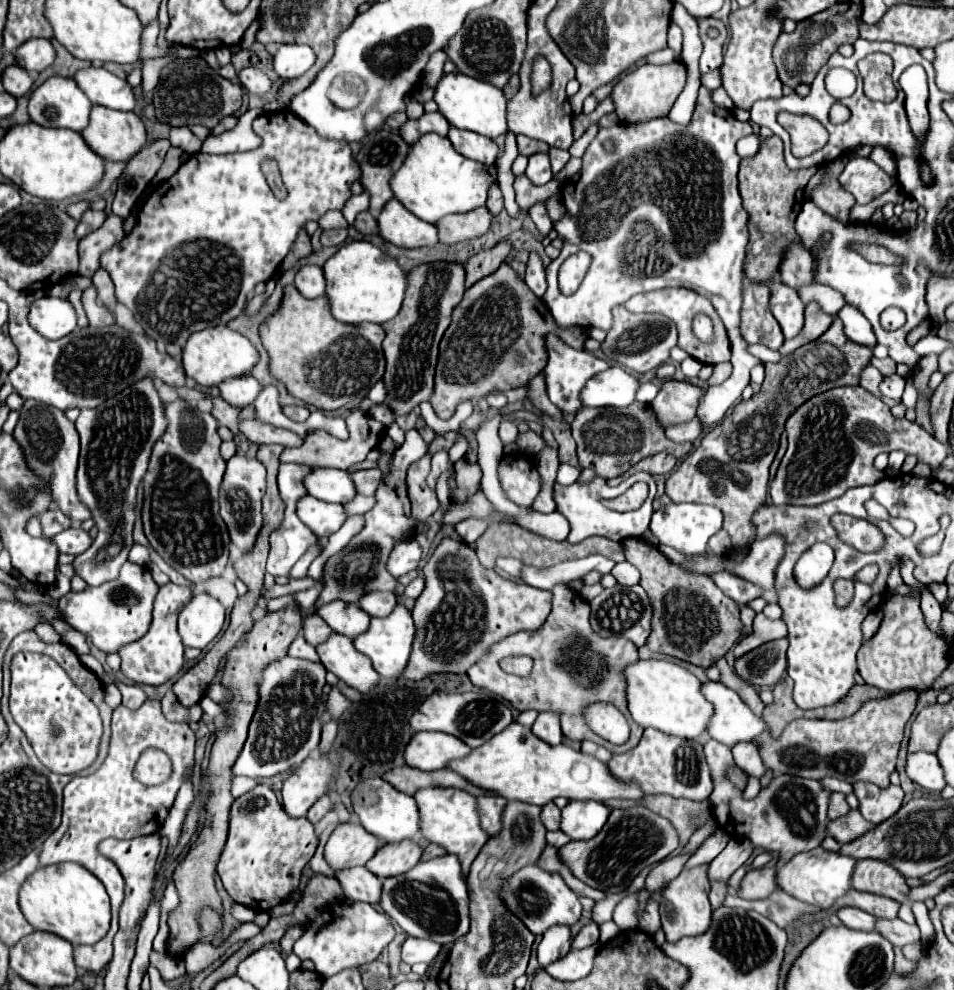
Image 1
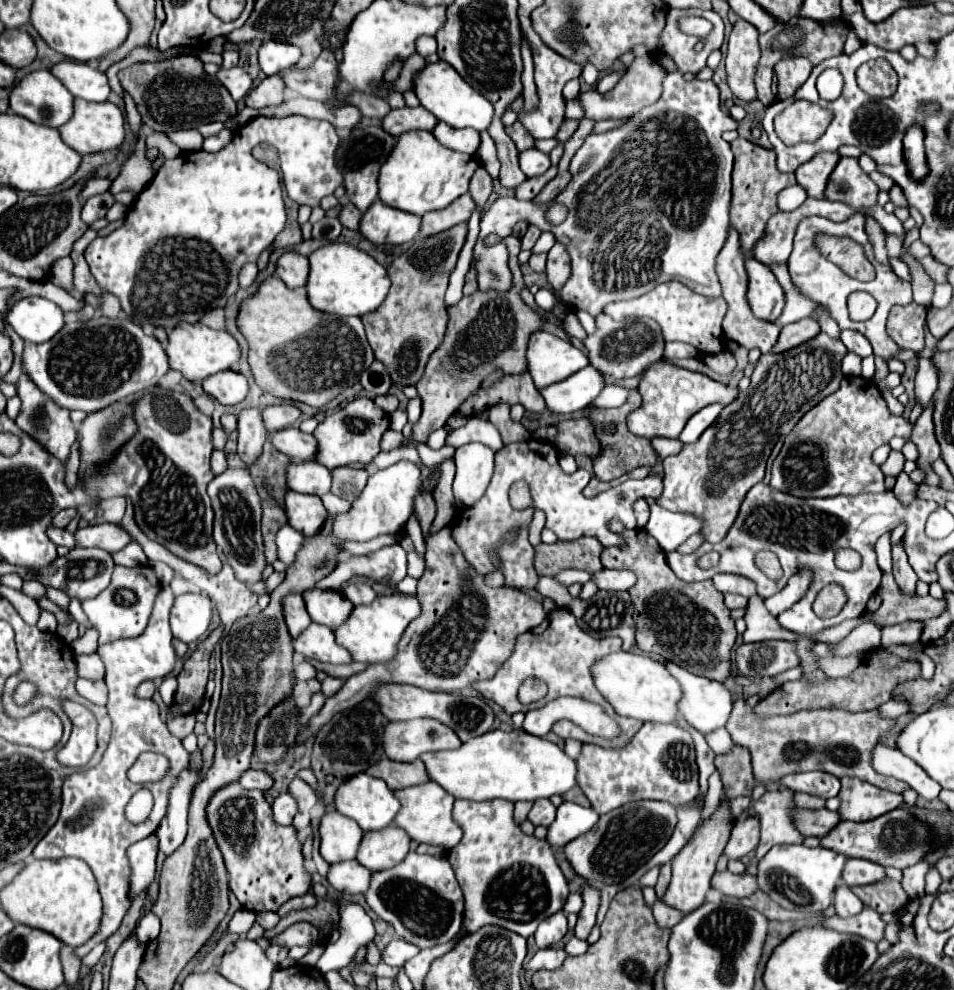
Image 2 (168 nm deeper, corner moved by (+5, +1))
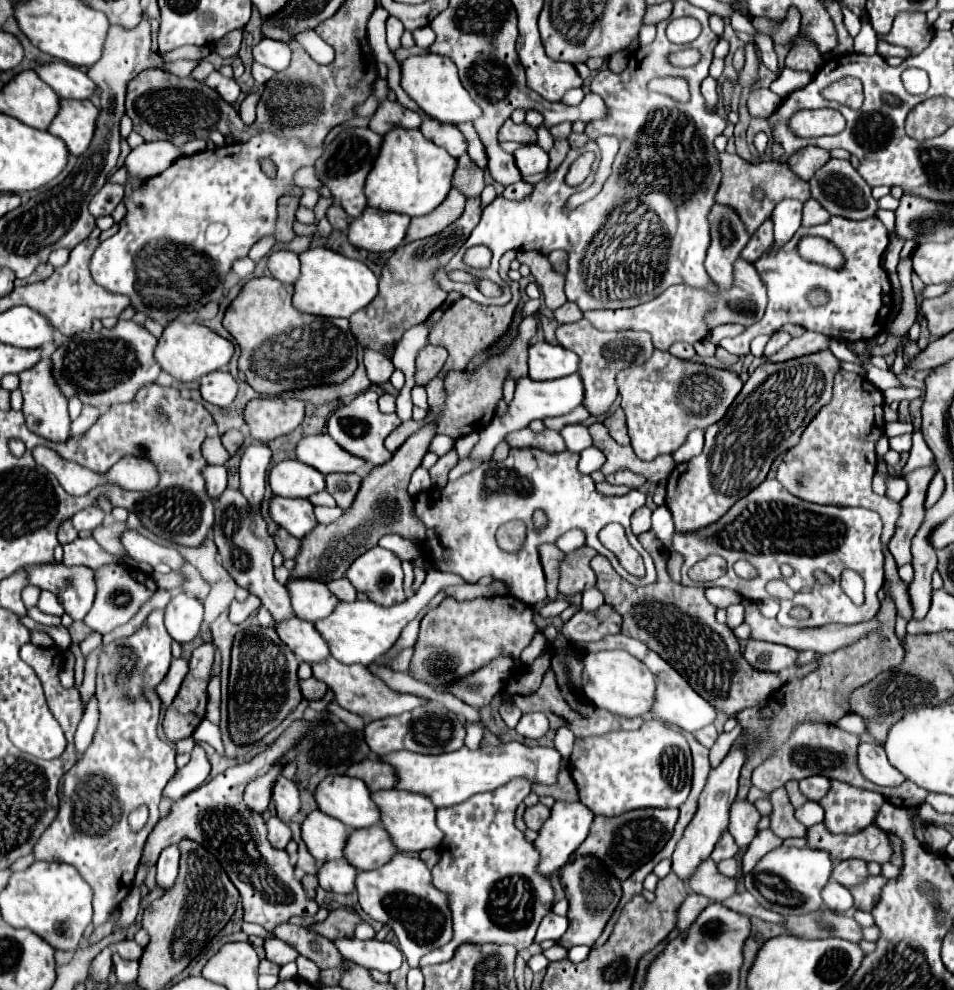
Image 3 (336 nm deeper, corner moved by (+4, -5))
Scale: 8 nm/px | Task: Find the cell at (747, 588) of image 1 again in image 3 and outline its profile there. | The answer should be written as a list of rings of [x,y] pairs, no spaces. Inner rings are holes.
[[[730,605],[726,609],[726,625],[730,629],[736,629],[744,621],[744,607],[742,605]]]

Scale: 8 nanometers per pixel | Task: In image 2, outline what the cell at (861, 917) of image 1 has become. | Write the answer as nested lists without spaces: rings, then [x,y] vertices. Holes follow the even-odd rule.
[[[845,885],[837,887],[837,893],[833,897],[833,907],[835,907],[835,913],[839,917],[853,917],[853,915],[863,911],[863,903]]]

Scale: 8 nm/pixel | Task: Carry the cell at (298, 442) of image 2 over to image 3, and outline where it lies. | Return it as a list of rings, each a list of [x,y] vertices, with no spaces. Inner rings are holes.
[[[310,435],[298,441],[298,461],[318,469],[320,473],[364,473],[368,467],[366,459],[344,451],[330,435]]]

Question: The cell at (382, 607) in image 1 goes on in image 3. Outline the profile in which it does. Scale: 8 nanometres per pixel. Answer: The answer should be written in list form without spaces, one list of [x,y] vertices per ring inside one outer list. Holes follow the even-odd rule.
[[[346,577],[328,581],[326,585],[328,585],[328,589],[330,589],[340,601],[354,601],[354,599],[356,599],[356,589],[352,587],[352,583],[350,583]]]

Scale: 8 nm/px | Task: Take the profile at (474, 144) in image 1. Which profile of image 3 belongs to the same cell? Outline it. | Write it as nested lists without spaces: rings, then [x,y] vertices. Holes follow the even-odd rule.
[[[424,119],[420,131],[428,141],[446,149],[452,157],[458,157],[462,151],[466,151],[466,139],[454,125],[442,125],[436,119]]]

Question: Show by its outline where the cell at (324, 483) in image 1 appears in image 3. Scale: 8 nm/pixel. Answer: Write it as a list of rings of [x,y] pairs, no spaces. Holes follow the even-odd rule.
[[[286,459],[274,465],[268,483],[272,493],[280,497],[310,497],[324,491],[324,475],[296,459]]]

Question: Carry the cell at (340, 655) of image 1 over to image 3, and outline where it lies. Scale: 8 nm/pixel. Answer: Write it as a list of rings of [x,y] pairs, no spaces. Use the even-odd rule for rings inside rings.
[[[290,617],[286,621],[276,621],[274,629],[300,661],[314,663],[330,657],[326,641],[318,635],[316,627],[310,621]]]

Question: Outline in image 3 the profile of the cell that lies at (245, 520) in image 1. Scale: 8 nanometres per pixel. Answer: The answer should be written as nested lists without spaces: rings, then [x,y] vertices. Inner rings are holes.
[[[226,489],[216,501],[214,543],[218,547],[222,567],[232,575],[232,579],[240,587],[260,597],[262,605],[270,611],[274,621],[294,617],[286,587],[274,579],[274,567],[272,567],[272,555],[276,551],[274,539],[268,535],[262,515],[258,511],[250,511],[246,497],[240,495],[238,489]]]

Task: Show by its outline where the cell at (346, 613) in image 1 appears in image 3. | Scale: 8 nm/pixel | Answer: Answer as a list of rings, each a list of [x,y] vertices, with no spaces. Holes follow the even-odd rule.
[[[290,579],[286,589],[290,591],[294,613],[310,623],[330,615],[334,605],[338,605],[338,599],[330,595],[328,587],[316,579]]]

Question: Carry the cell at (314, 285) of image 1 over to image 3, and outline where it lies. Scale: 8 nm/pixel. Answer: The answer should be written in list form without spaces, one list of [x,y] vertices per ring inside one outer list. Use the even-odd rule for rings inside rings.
[[[274,251],[268,257],[268,269],[274,279],[292,285],[300,275],[298,255],[294,251]]]

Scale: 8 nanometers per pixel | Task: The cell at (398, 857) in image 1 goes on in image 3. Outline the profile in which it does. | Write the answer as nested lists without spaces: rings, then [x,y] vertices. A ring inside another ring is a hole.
[[[366,827],[366,829],[354,829],[344,847],[344,859],[360,869],[370,871],[376,867],[382,867],[390,861],[390,857],[396,853],[394,843],[390,841],[384,827]]]

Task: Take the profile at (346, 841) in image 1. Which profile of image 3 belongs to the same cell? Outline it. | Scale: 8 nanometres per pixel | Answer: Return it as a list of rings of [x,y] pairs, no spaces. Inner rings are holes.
[[[316,809],[306,815],[300,829],[302,841],[318,863],[344,857],[342,847],[346,845],[346,835],[350,835],[350,829],[344,827],[344,823],[340,823],[338,819],[328,817],[326,813]]]

